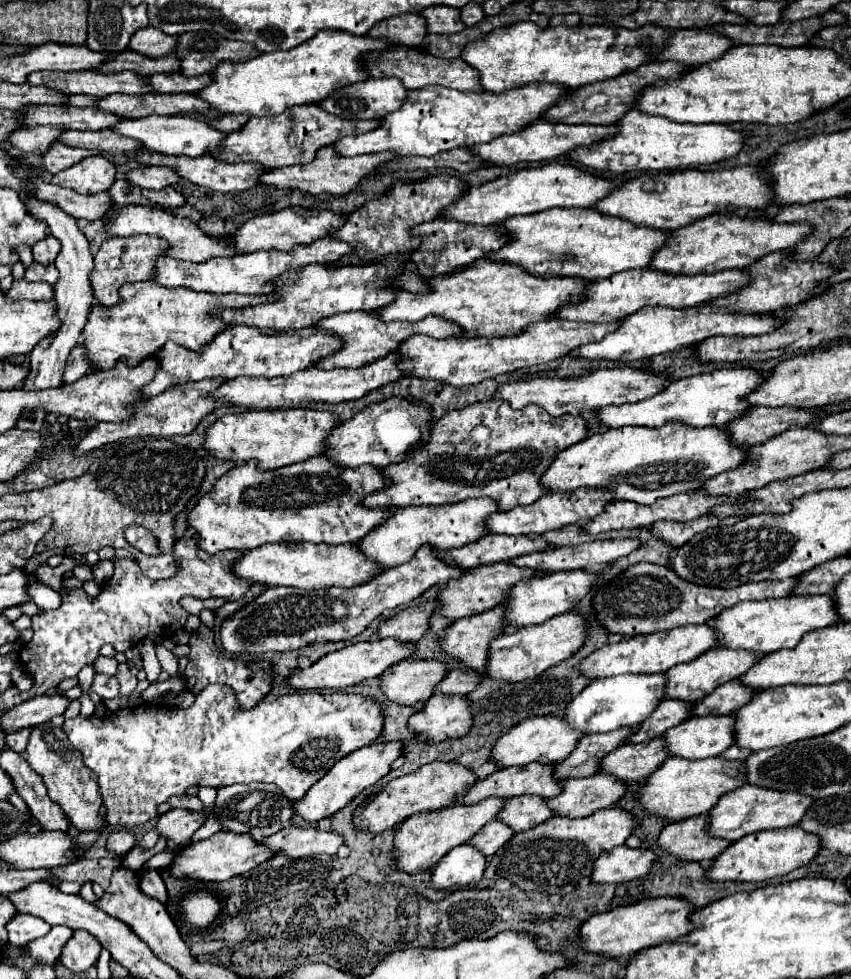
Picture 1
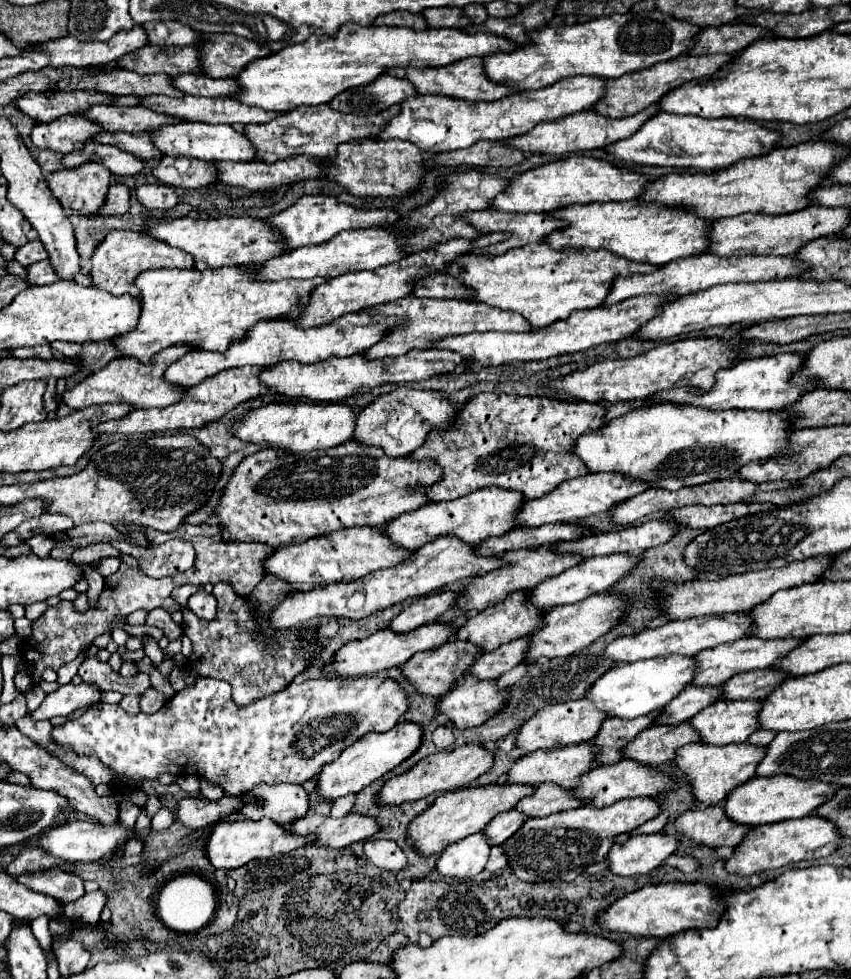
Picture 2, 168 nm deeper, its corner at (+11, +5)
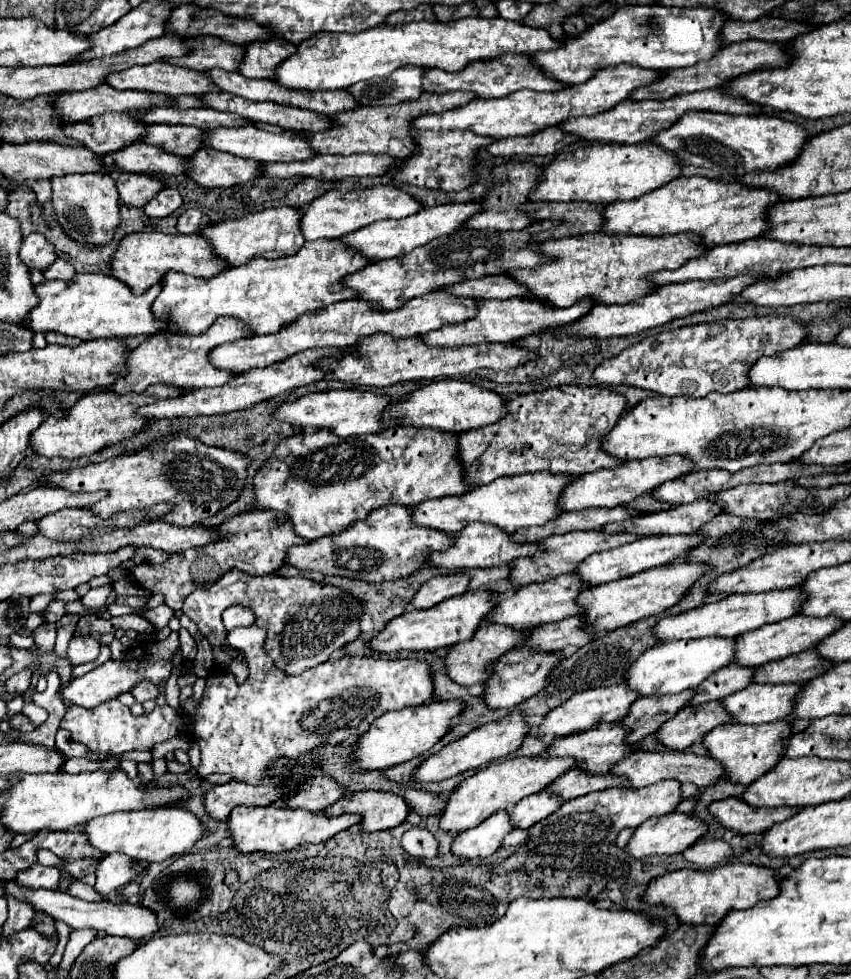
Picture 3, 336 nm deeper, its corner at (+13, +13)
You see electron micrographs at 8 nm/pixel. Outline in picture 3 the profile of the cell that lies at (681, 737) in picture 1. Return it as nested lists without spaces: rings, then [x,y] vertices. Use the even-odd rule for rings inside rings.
[[[751,683],[749,687],[721,699],[725,709],[737,723],[769,723],[785,719],[793,713],[795,697],[801,693],[799,683],[761,685]]]

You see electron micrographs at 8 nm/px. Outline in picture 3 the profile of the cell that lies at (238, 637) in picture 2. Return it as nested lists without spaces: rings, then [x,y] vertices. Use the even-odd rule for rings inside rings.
[[[231,569],[209,589],[199,589],[191,593],[185,599],[183,613],[189,615],[199,625],[199,631],[213,643],[217,655],[215,663],[223,671],[231,671],[237,677],[237,683],[245,683],[245,679],[249,677],[249,667],[245,661],[235,661],[223,651],[223,647],[227,645],[227,631],[221,621],[223,609],[235,603],[247,605],[255,611],[255,625],[267,629],[265,651],[273,657],[279,669],[291,675],[299,675],[319,663],[325,663],[333,651],[355,641],[361,633],[359,617],[363,615],[363,603],[341,587],[315,583],[303,577],[255,577]],[[283,653],[289,653],[289,659]]]

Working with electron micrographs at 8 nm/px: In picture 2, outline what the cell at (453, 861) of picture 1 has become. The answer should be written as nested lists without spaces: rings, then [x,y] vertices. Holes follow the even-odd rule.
[[[483,833],[469,835],[441,851],[437,857],[437,873],[441,877],[455,877],[455,879],[471,879],[485,869],[489,859],[489,843]]]

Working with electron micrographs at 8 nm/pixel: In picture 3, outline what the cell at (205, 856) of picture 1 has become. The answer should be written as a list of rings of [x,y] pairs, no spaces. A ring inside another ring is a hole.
[[[281,805],[271,807],[235,807],[229,817],[229,831],[235,839],[235,849],[241,853],[253,853],[253,851],[265,851],[265,853],[279,853],[289,851],[305,843],[321,843],[337,833],[357,825],[361,821],[361,815],[327,815],[327,813],[313,813],[307,809],[291,809]]]

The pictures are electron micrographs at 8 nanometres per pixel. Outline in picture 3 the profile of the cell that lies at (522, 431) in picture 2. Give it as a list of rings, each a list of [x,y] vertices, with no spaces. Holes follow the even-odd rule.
[[[561,385],[507,401],[507,409],[507,417],[495,425],[459,435],[459,457],[465,465],[465,477],[473,487],[487,485],[497,477],[535,471],[571,473],[579,477],[625,463],[625,459],[613,457],[601,447],[601,439],[627,409],[627,399],[605,385]]]

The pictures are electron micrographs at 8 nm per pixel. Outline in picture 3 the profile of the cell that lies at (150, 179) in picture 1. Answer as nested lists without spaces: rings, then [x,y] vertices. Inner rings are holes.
[[[205,147],[191,161],[189,177],[203,187],[233,187],[261,177],[261,165],[253,159],[227,155],[223,151]]]

